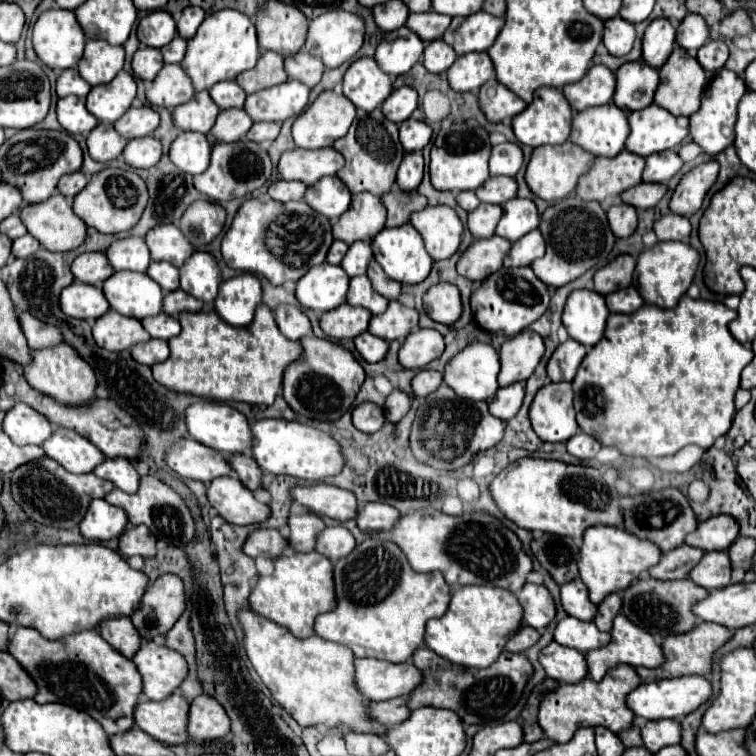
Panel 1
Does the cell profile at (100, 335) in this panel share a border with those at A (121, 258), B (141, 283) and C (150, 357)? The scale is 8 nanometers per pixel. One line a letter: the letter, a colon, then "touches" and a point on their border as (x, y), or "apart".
A: apart
B: touches (125, 315)
C: touches (139, 343)

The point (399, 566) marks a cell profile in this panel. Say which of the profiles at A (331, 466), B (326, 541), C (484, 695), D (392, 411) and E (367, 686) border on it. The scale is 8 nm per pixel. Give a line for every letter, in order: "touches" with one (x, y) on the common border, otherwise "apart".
A: apart
B: touches (346, 555)
C: touches (415, 650)
D: apart
E: touches (383, 659)

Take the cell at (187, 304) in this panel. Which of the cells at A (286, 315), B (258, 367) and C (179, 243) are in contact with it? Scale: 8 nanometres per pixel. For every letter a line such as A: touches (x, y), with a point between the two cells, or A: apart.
A: apart
B: touches (188, 311)
C: apart

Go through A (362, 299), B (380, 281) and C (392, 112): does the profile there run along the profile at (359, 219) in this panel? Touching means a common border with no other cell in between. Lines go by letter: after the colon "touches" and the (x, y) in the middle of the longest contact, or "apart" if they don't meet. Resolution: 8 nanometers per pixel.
A: apart
B: apart
C: apart

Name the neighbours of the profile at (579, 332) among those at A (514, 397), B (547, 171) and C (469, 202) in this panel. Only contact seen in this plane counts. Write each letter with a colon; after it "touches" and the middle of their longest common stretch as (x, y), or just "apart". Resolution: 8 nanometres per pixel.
A: apart
B: apart
C: apart

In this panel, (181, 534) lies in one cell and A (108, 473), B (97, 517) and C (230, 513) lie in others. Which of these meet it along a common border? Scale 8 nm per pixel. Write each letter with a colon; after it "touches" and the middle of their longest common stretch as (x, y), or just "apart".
A: touches (129, 493)
B: touches (120, 508)
C: apart

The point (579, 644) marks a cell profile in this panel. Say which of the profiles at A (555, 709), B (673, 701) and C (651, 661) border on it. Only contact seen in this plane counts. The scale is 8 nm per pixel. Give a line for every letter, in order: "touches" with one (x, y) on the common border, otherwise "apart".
A: apart
B: apart
C: touches (601, 647)

